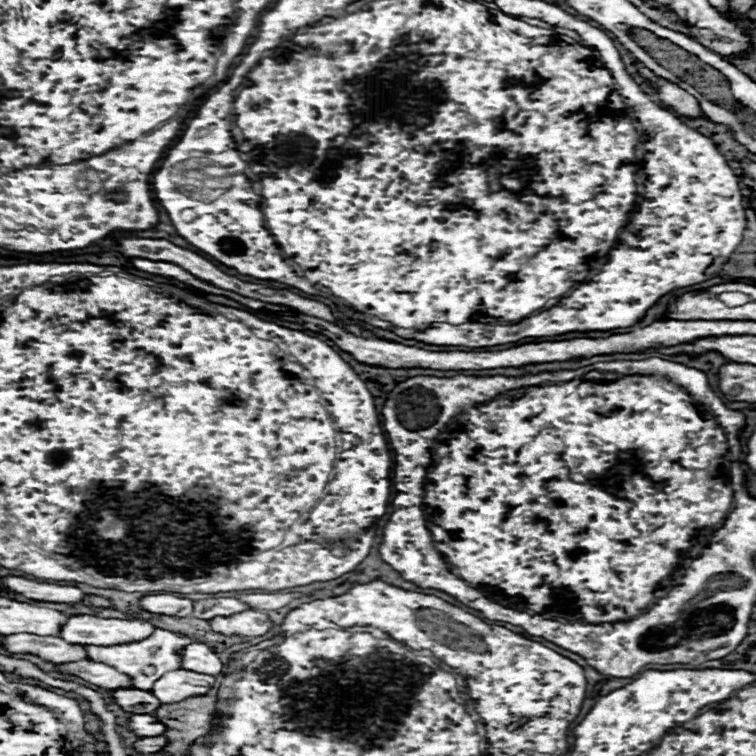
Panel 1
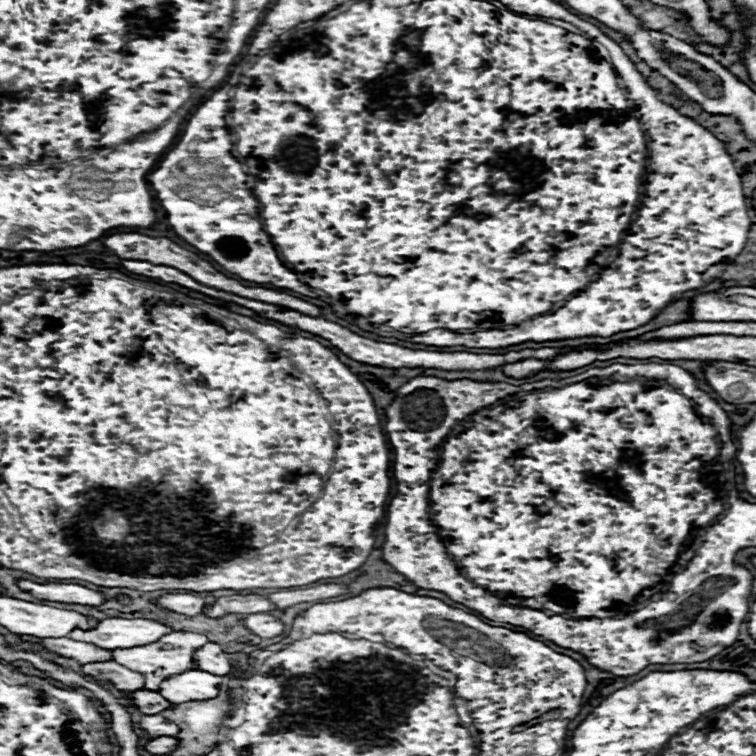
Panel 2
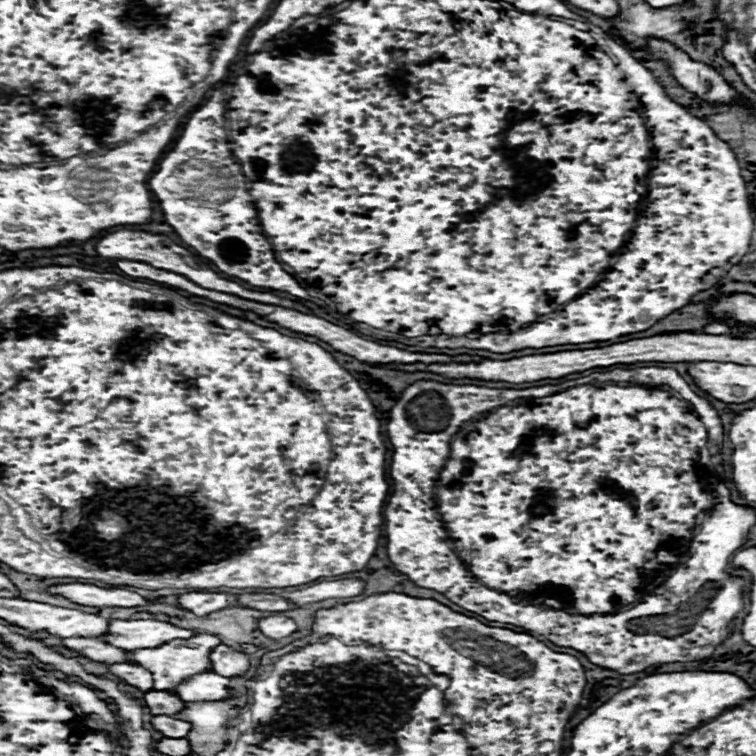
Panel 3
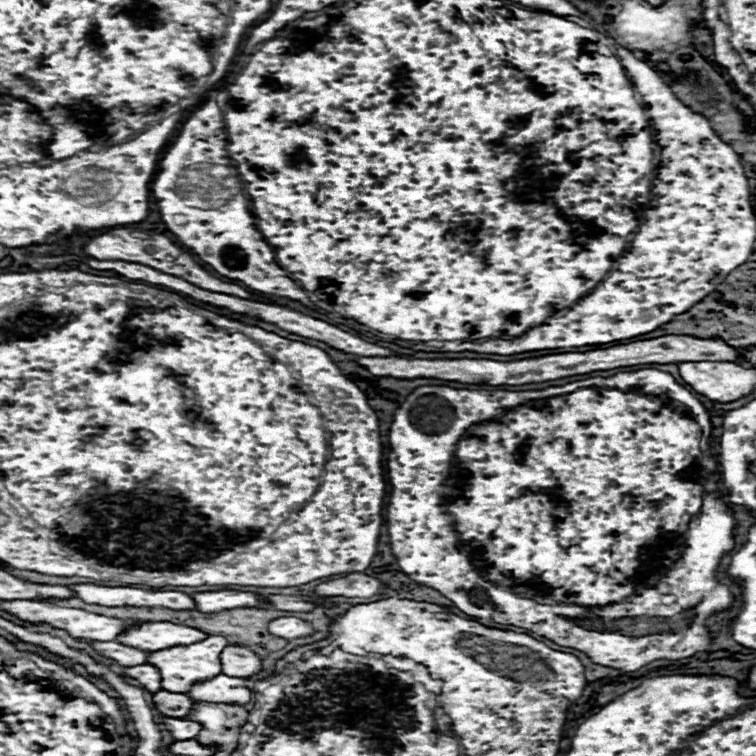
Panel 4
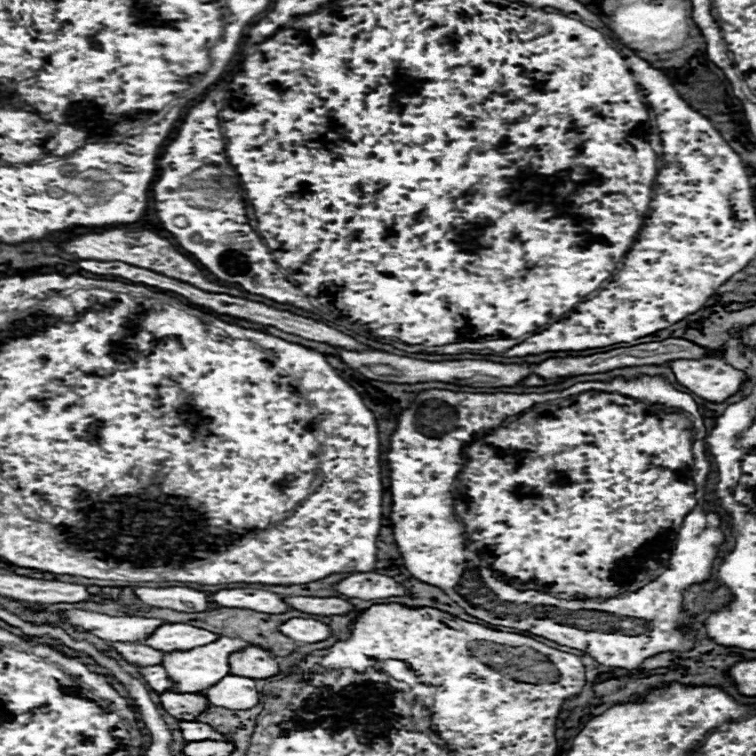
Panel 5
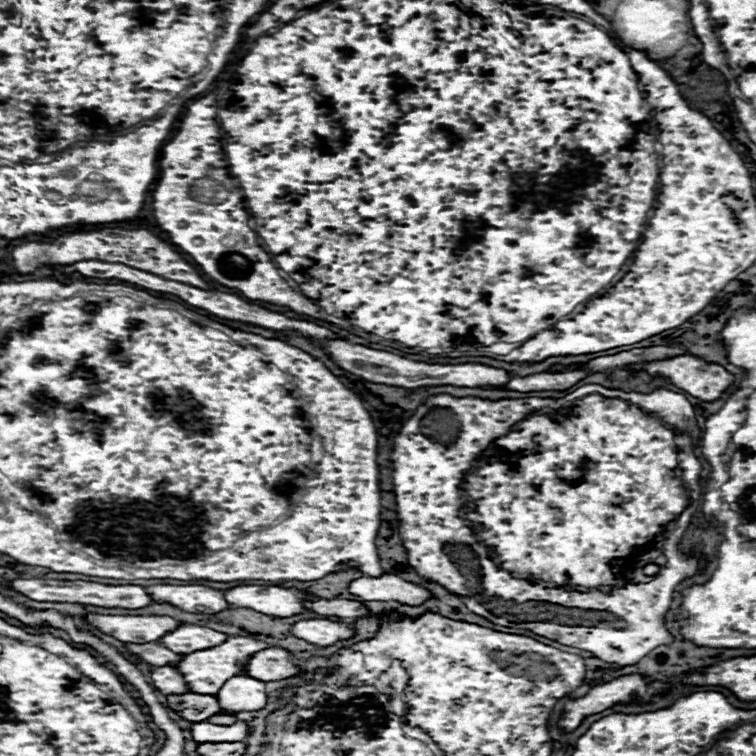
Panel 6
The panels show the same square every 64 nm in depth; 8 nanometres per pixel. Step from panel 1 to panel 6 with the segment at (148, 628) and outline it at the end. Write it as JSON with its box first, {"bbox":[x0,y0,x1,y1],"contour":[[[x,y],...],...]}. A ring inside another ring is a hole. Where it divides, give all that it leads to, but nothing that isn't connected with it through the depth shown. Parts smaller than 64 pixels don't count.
{"bbox":[160,624,228,654],"contour":[[[184,624],[178,630],[166,634],[160,644],[166,648],[186,654],[186,652],[196,652],[198,648],[214,648],[214,644],[222,644],[228,636],[224,632],[216,632],[206,626],[196,626],[196,624]]]}

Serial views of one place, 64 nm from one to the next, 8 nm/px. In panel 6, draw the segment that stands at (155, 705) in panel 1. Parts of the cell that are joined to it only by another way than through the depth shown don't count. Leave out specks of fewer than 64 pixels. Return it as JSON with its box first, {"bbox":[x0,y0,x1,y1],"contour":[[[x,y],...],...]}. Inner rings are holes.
{"bbox":[168,694,230,722],"contour":[[[170,694],[168,696],[168,708],[172,708],[174,712],[178,712],[182,718],[190,720],[190,722],[198,722],[198,720],[208,720],[210,716],[218,714],[218,712],[230,712],[224,710],[216,696],[208,696],[208,694]]]}

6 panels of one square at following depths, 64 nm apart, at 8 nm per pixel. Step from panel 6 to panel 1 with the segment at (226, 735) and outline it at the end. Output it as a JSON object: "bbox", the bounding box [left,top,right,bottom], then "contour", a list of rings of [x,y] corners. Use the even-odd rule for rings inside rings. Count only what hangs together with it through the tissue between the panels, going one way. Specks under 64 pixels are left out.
{"bbox":[130,714,166,736],"contour":[[[134,714],[130,718],[130,730],[138,736],[162,736],[166,732],[166,726],[150,714]]]}

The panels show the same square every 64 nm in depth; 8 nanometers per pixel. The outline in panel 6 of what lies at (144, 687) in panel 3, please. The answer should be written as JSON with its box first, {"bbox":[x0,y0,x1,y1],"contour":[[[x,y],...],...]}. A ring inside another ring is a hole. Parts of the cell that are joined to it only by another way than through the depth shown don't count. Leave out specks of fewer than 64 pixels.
{"bbox":[152,666,188,694],"contour":[[[160,666],[152,670],[152,684],[156,690],[160,690],[162,694],[170,694],[170,692],[188,692],[188,684],[184,680],[184,676],[180,672],[176,672],[172,666]]]}

